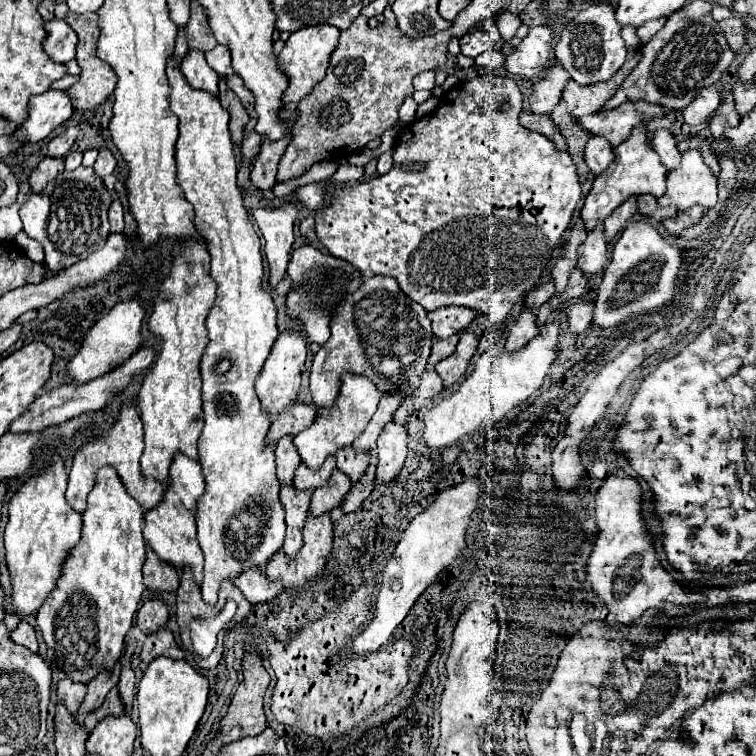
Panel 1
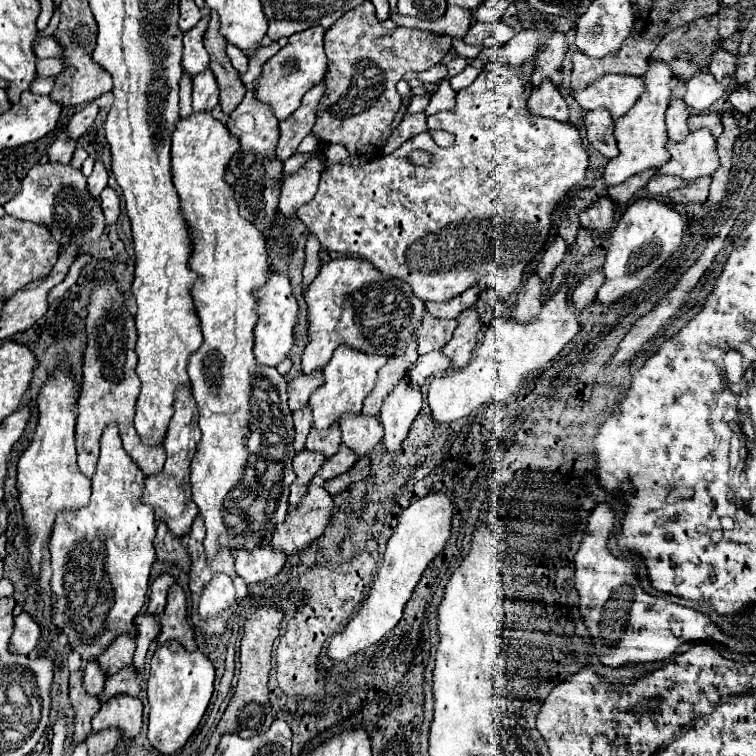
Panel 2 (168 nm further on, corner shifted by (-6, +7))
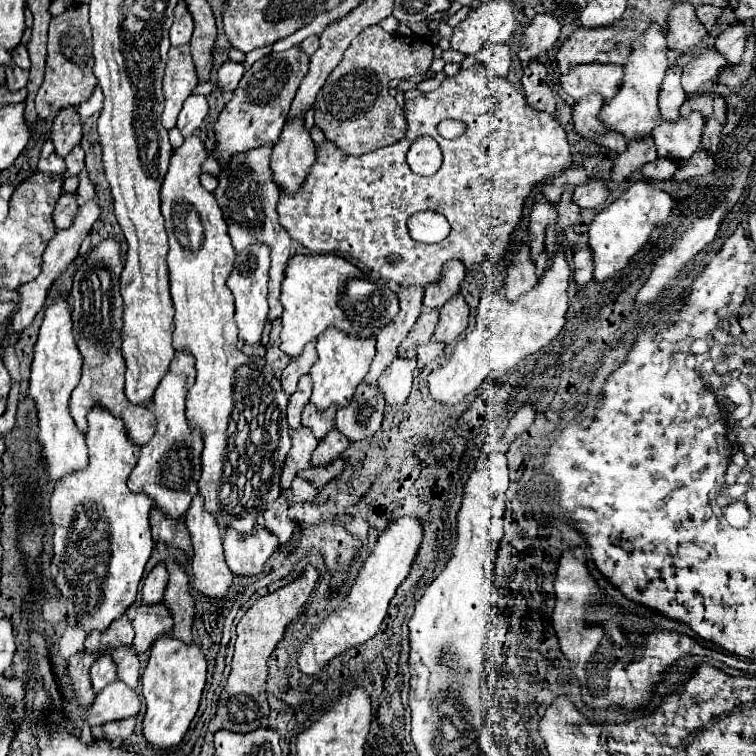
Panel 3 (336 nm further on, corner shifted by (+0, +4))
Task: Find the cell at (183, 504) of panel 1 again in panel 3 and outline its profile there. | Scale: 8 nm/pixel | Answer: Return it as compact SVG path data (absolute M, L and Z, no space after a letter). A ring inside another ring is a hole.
M182 349L182 351L176 351L174 355L174 361L170 363L170 371L162 377L156 393L154 393L154 413L156 413L156 433L154 437L150 439L150 443L142 445L140 451L138 451L138 461L136 461L136 467L132 469L130 473L130 479L128 479L128 487L132 491L146 491L152 499L154 499L154 505L160 507L166 515L170 517L182 517L192 501L192 497L198 493L198 479L200 479L200 471L202 471L202 463L200 463L200 453L202 453L202 435L198 429L192 429L188 419L186 419L186 413L184 413L184 399L186 399L186 391L194 385L194 375L196 375L196 369L194 369L194 359L192 355Z

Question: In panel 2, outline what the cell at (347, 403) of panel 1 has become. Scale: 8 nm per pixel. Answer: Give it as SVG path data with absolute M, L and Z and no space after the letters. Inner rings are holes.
M336 348L332 360L328 362L328 368L324 368L324 386L320 392L314 392L308 402L312 408L314 428L328 430L330 426L338 424L344 414L360 414L364 398L376 386L378 370L386 364L386 360L386 356L368 356L352 348Z

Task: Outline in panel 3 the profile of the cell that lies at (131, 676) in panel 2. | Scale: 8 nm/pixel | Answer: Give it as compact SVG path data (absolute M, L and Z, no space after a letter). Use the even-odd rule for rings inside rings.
M116 647L112 651L112 659L118 665L118 679L124 681L128 687L136 687L140 681L140 677L138 677L140 659L134 653L134 649L132 647Z

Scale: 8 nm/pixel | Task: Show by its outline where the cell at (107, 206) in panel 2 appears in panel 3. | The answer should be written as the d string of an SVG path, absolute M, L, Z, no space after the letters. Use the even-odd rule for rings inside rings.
M86 169L78 173L78 191L76 193L78 193L78 205L82 205L82 203L86 203L86 201L90 201L90 199L96 197L94 185L92 185Z

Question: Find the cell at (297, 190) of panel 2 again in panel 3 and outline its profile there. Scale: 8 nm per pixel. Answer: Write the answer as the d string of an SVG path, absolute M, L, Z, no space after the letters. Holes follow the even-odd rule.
M302 115L288 119L284 123L278 145L272 147L270 155L270 169L278 187L286 193L298 191L298 187L310 173L314 159L314 141L304 127Z

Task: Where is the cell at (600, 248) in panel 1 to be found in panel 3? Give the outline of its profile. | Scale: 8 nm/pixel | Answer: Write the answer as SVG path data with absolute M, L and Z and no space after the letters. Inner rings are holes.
M588 179L574 189L574 203L580 207L598 207L604 205L608 197L608 187L602 179Z

